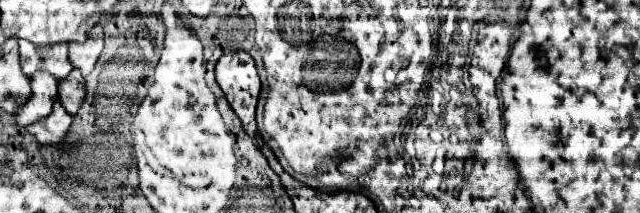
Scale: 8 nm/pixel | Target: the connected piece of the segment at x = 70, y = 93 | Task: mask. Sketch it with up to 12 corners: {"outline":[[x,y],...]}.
{"outline":[[73,69],[59,83],[59,101],[69,115],[85,101],[85,79]]}

